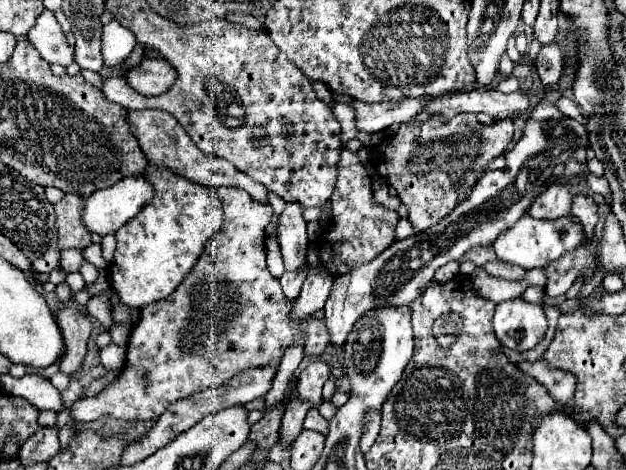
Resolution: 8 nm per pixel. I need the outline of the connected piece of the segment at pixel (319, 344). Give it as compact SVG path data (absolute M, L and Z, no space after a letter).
M307 319L309 325L305 327L305 355L321 355L329 343L329 333L325 327L325 321L319 319Z

